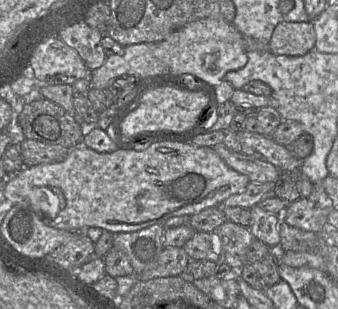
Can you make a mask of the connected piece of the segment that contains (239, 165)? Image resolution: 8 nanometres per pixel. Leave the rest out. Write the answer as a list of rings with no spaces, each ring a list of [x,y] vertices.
[[[219,143],[213,148],[230,168],[246,175],[250,182],[277,183],[281,176],[280,170],[276,166],[241,152],[233,152],[227,149],[223,143]]]

